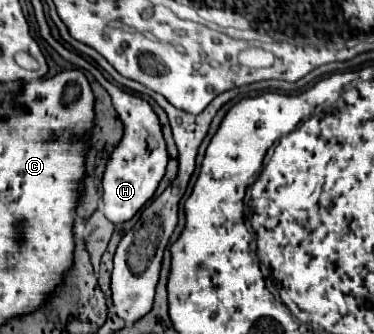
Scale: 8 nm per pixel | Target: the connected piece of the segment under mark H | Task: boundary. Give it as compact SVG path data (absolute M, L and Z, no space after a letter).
M75 54L73 64L89 70L95 76L95 80L109 92L109 96L113 98L113 106L119 114L119 120L123 122L123 138L117 144L117 148L111 152L107 166L105 166L105 174L103 174L103 192L105 192L103 194L103 214L113 224L121 224L121 222L127 222L129 218L133 218L135 212L153 196L159 180L165 174L169 156L167 156L161 124L147 100L143 100L141 96L133 96L133 94L117 88L109 80L105 80L103 74L97 70L97 66L87 62L79 54Z

